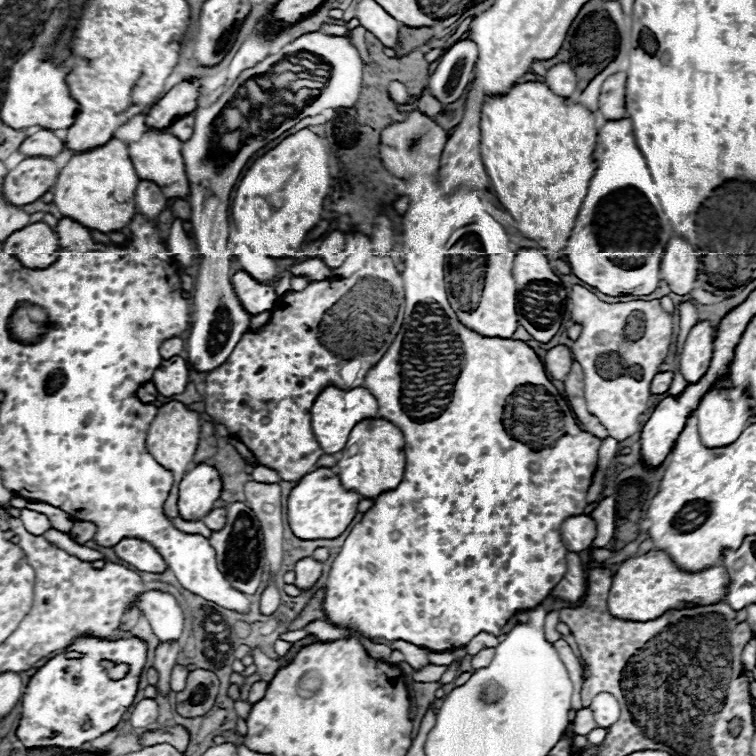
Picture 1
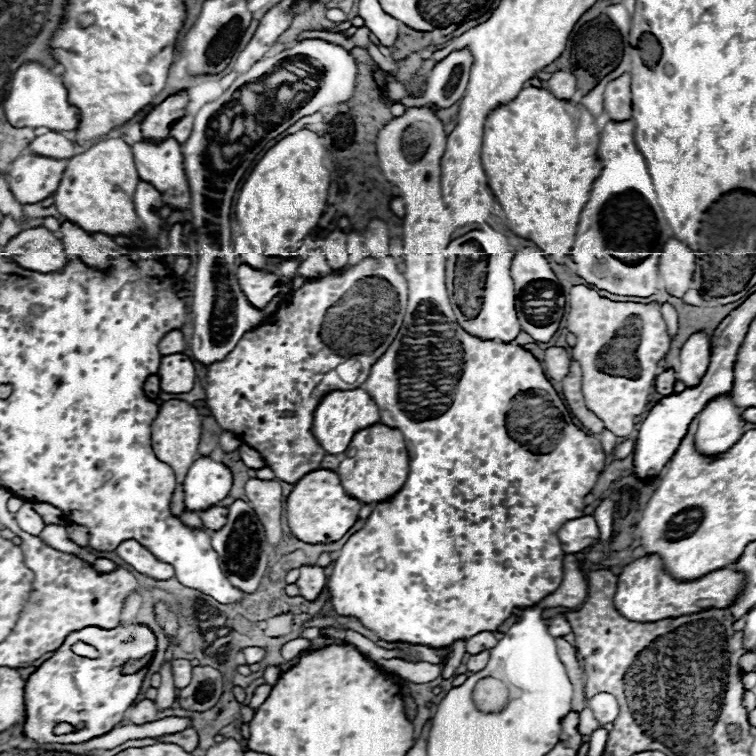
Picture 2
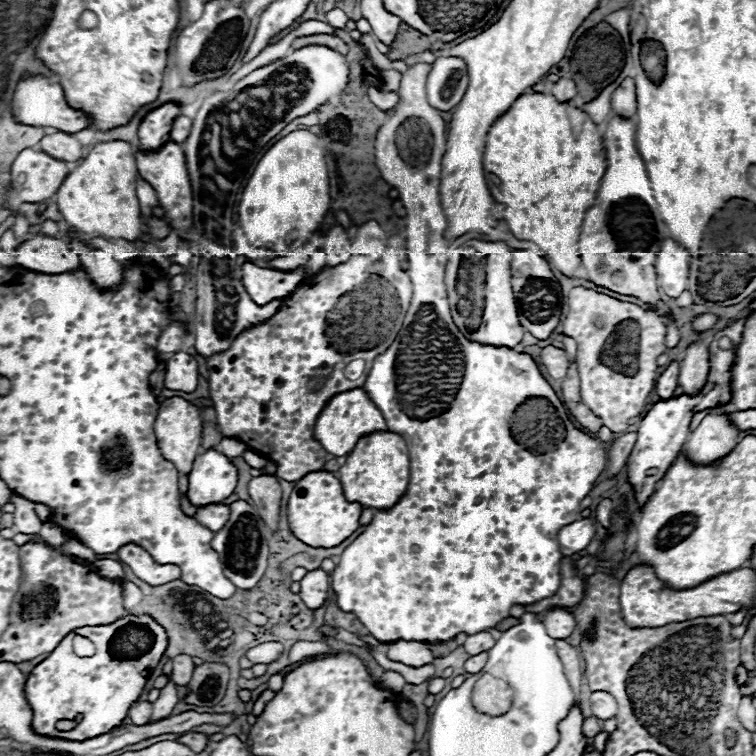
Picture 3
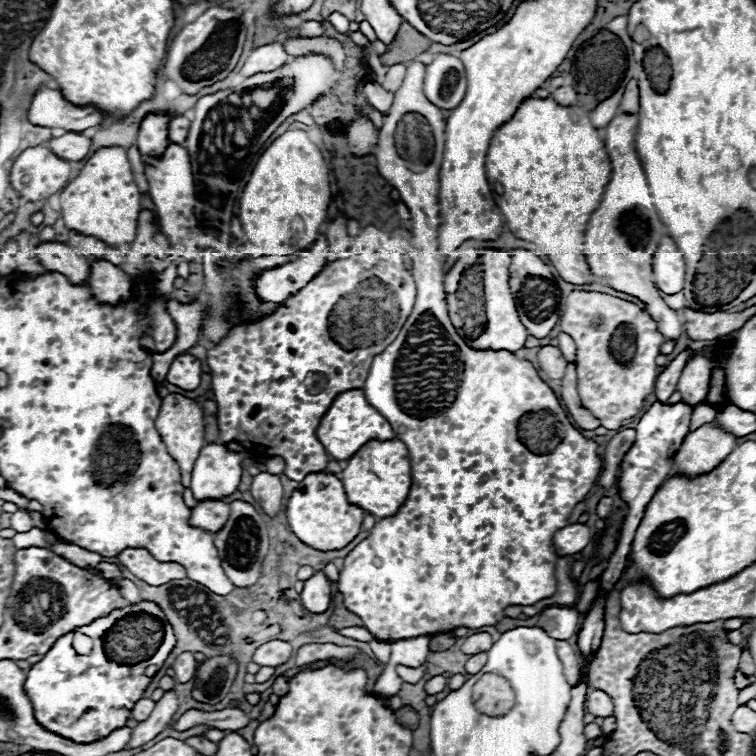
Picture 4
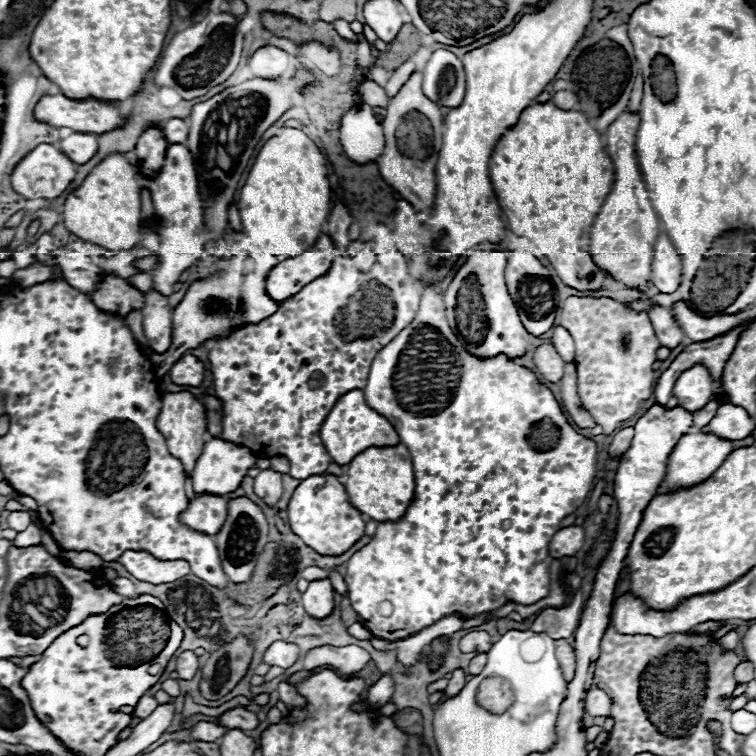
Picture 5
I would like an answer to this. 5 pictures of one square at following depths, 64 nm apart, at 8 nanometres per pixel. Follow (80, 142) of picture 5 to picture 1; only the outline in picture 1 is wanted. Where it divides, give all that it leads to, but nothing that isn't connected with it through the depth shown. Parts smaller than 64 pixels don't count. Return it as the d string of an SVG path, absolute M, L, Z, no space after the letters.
M40 130L32 136L28 136L22 146L20 152L26 156L48 156L48 158L56 158L64 152L64 140L60 140L52 130Z

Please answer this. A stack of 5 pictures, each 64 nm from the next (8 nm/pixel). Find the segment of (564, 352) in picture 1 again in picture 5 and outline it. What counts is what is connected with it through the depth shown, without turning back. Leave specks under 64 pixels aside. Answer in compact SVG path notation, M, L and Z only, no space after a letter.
M540 344L536 348L534 366L548 382L558 382L564 374L564 360L560 358L552 344Z

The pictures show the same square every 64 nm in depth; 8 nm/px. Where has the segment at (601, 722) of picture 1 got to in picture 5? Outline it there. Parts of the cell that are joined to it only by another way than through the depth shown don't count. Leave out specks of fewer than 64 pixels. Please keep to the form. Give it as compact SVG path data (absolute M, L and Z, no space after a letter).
M592 688L584 700L584 710L590 716L608 716L612 708L612 702L608 698L608 694L600 688Z

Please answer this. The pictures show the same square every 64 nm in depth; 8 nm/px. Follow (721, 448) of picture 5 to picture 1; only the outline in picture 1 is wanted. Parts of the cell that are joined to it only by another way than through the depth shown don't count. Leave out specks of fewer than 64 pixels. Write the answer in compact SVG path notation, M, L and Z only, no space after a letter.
M730 378L718 382L718 384L700 400L698 410L694 412L694 416L698 418L700 442L702 442L706 448L722 448L722 446L732 444L732 442L742 434L742 430L746 428L752 406L754 406L754 404L752 404L748 398L744 398L738 388L734 388L734 384L732 384Z

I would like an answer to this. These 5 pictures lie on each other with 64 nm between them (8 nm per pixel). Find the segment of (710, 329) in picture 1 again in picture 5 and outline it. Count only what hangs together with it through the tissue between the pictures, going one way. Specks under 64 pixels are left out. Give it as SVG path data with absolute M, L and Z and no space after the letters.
M692 366L684 370L672 388L672 396L676 396L678 406L690 414L704 408L714 396L714 386L708 370L704 366Z

